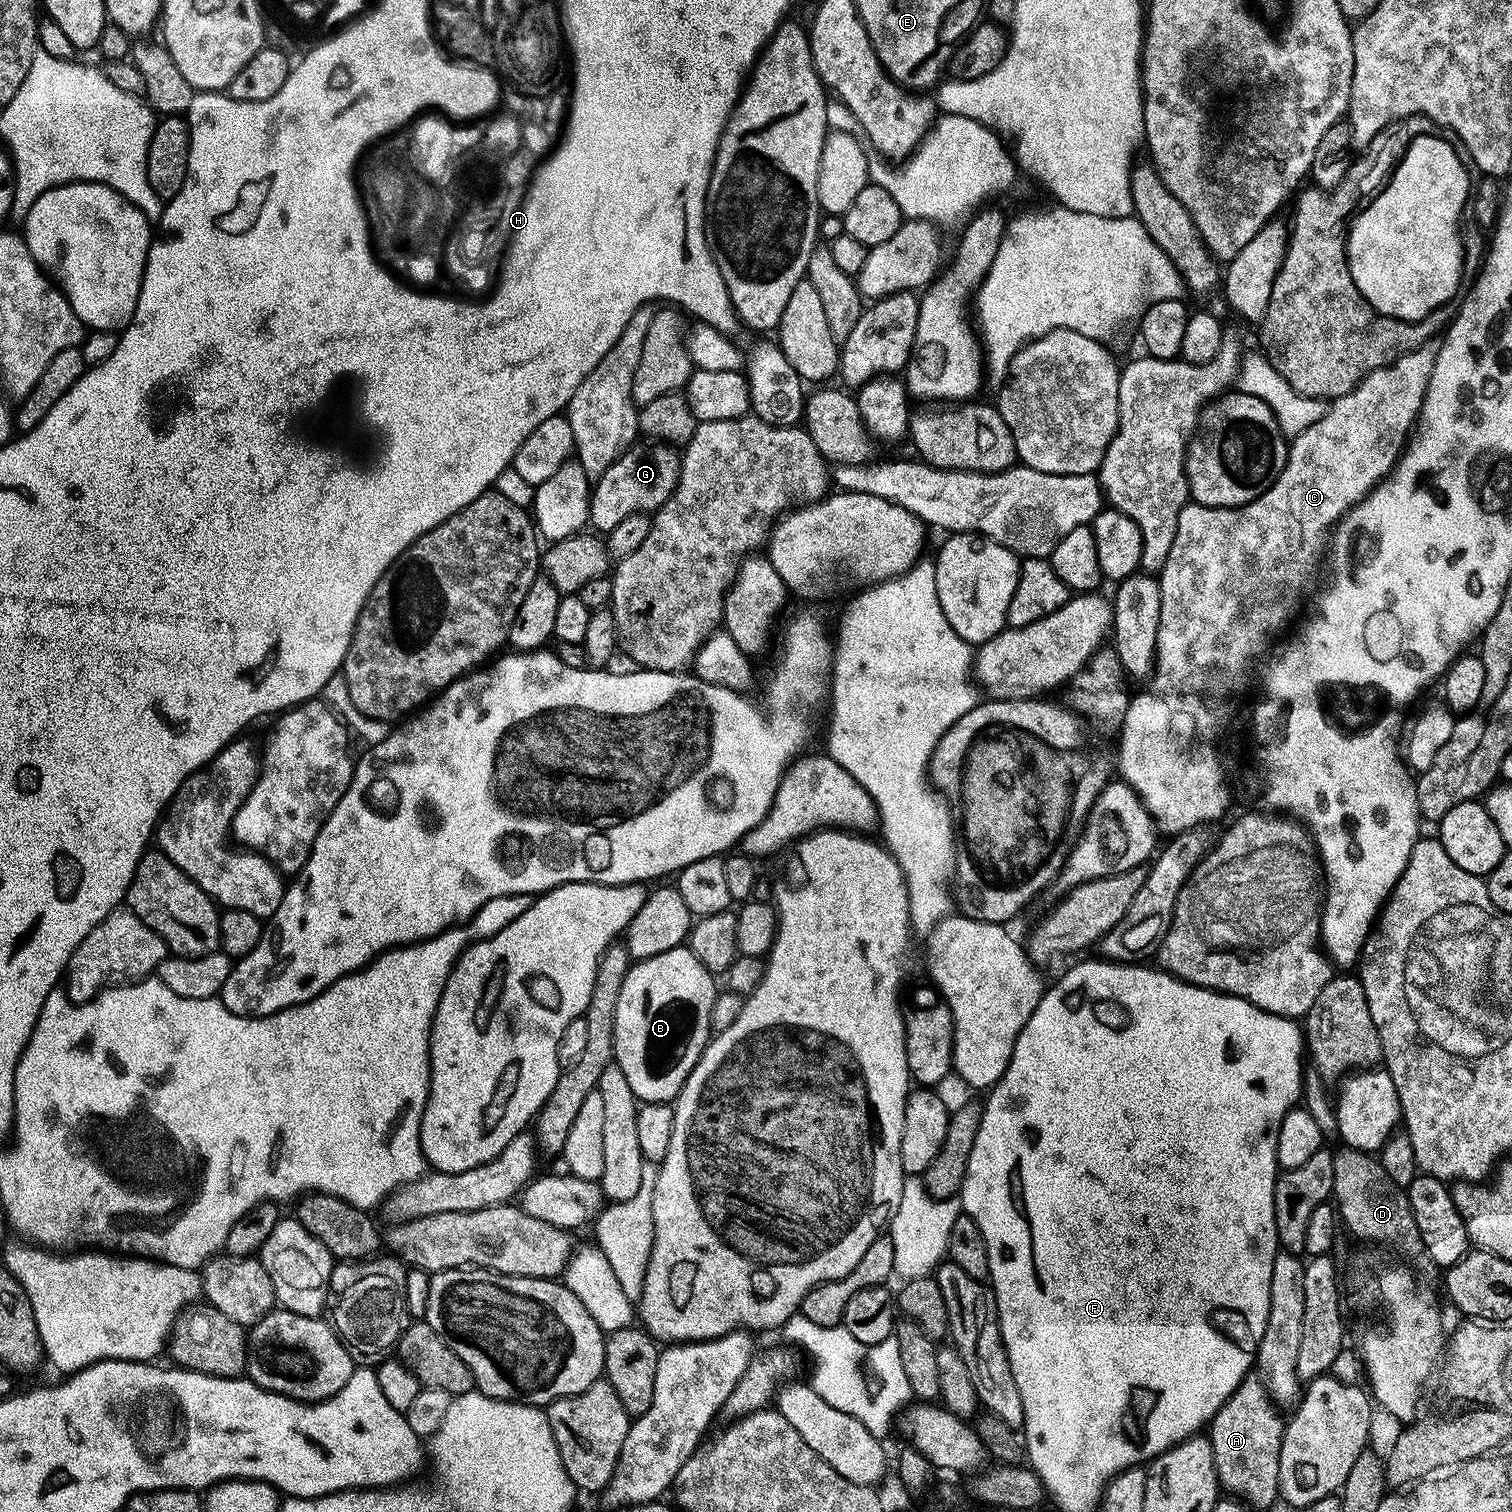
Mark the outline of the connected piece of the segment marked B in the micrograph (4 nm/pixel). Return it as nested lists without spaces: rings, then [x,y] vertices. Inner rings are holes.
[[[687,946],[635,961],[626,974],[622,994],[618,994],[618,1010],[614,1014],[614,1062],[622,1074],[626,1074],[626,1082],[630,1082],[630,1090],[634,1090],[640,1104],[672,1104],[698,1058],[702,1058],[704,1047],[714,1035],[710,1014],[714,1010],[718,985],[712,980],[715,980],[713,973],[698,962]]]

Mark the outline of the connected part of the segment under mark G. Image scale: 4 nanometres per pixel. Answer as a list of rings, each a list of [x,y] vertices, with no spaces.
[[[637,442],[623,452],[595,481],[588,497],[588,524],[597,533],[607,534],[630,514],[655,514],[676,489],[680,477],[681,453],[663,442]]]

